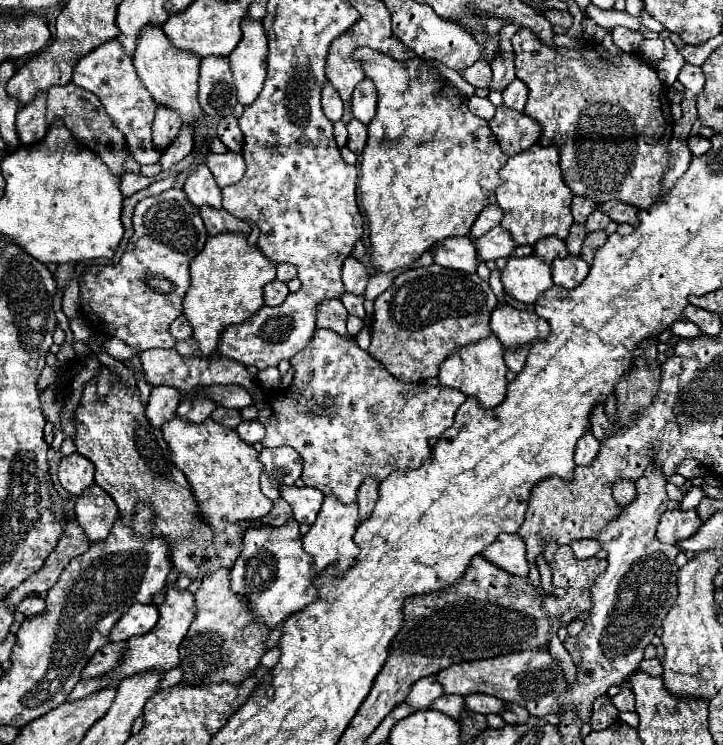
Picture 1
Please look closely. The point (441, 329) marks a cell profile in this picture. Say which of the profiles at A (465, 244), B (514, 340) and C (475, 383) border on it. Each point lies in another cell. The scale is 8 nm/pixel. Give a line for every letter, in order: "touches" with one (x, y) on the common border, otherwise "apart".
A: touches (454, 269)
B: touches (489, 319)
C: touches (459, 349)

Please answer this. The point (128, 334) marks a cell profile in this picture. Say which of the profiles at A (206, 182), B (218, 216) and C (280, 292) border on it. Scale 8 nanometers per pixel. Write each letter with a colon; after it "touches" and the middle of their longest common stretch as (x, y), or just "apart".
A: touches (188, 198)
B: touches (202, 221)
C: apart

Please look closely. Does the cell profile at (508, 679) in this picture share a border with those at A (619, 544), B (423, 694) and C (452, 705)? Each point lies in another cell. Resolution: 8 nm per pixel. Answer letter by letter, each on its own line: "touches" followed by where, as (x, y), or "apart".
A: touches (557, 696)
B: touches (439, 683)
C: touches (454, 694)

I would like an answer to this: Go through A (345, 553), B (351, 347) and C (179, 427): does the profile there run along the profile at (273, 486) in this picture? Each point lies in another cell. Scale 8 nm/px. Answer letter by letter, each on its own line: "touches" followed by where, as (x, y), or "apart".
A: apart
B: touches (294, 450)
C: touches (259, 480)

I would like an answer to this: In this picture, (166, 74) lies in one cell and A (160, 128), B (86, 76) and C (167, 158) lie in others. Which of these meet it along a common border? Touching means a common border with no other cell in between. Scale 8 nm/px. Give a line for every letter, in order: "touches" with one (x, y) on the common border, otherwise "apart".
A: touches (172, 110)
B: touches (142, 83)
C: touches (189, 125)

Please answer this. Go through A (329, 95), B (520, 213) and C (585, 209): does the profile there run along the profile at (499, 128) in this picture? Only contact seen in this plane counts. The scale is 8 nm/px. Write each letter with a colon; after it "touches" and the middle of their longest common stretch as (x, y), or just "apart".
A: apart
B: touches (524, 150)
C: apart

